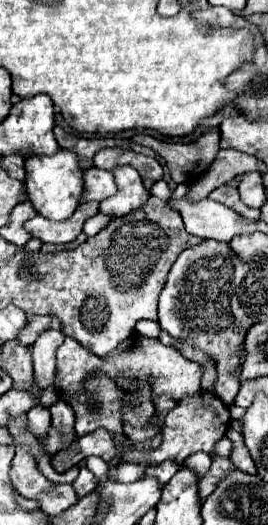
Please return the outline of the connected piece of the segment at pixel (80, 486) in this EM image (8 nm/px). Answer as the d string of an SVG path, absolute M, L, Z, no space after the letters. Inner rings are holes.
M81 467L81 473L79 473L79 477L73 481L73 487L75 487L75 491L77 491L77 495L79 497L85 497L87 493L91 493L95 487L97 487L97 477L87 469L87 467Z

